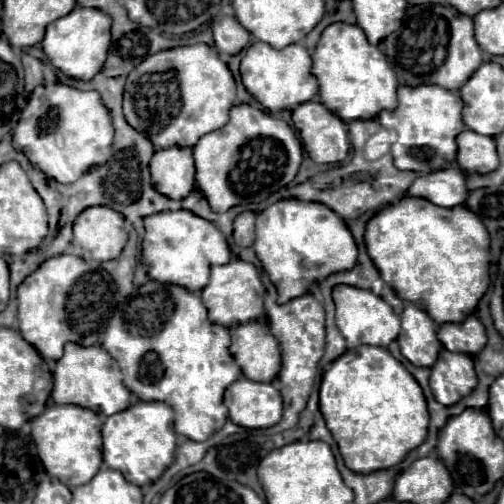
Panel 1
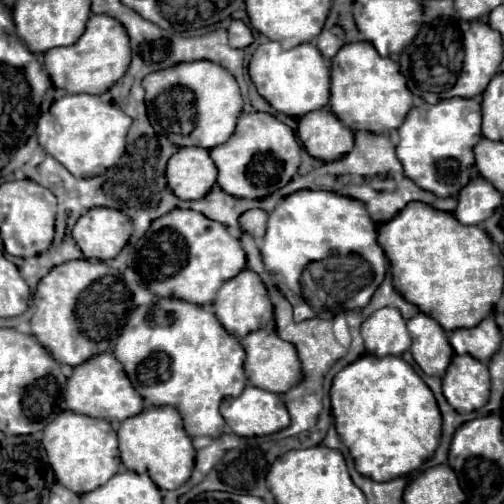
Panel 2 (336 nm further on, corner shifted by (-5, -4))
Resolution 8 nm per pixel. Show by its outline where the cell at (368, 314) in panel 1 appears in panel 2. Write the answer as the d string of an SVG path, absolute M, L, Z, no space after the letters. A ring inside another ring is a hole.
M382 307L374 311L362 323L362 337L366 351L378 357L402 355L410 347L406 321L394 307Z

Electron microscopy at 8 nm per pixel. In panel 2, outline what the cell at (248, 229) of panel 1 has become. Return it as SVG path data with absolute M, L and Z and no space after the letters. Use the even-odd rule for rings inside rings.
M250 209L244 215L240 215L240 227L242 227L242 231L260 239L260 237L264 237L264 231L266 231L266 219L268 219L266 211Z

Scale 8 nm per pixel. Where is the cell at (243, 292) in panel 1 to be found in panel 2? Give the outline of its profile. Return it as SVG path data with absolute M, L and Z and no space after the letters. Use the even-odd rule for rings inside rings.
M250 269L240 271L240 275L236 275L236 279L228 279L220 287L212 307L214 307L214 313L216 313L218 321L222 323L222 327L230 335L234 335L238 339L242 339L250 331L266 327L272 321L272 317L274 317L272 315L272 303L268 299L268 291L266 291L264 283L260 281L260 277L254 271L250 271Z

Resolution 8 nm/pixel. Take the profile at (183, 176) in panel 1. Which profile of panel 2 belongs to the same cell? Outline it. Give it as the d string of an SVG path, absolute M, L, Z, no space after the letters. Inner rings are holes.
M180 147L166 167L168 187L180 199L202 199L216 183L216 165L208 149Z

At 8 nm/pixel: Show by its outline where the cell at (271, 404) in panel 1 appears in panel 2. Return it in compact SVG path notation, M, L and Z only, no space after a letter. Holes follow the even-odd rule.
M246 387L242 395L224 399L220 413L230 431L240 437L272 435L290 423L282 395L258 387Z

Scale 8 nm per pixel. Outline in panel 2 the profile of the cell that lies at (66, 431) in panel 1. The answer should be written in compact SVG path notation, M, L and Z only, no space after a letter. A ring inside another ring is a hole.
M62 411L44 429L42 445L48 453L48 463L52 465L58 483L74 493L82 495L94 491L120 471L118 437L116 431L106 421L78 415L72 411Z

